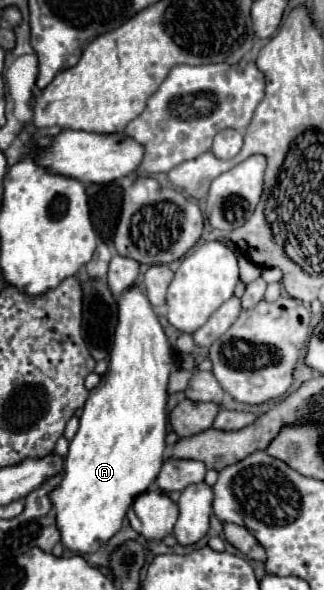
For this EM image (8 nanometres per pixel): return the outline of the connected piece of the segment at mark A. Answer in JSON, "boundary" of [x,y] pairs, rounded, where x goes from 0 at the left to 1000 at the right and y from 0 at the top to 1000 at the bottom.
{"boundary":[[[432,485],[395,488],[364,512],[364,553],[352,566],[352,586],[340,597],[333,631],[315,647],[278,664],[259,698],[247,705],[241,732],[216,746],[210,769],[198,776],[191,817],[148,841],[173,868],[173,892],[185,919],[216,936],[284,939],[321,919],[333,919],[377,892],[377,881],[407,858],[414,844],[444,837],[481,814],[506,786],[506,739],[512,739],[512,651],[525,634],[531,597],[512,566],[469,525],[444,492]]]}

